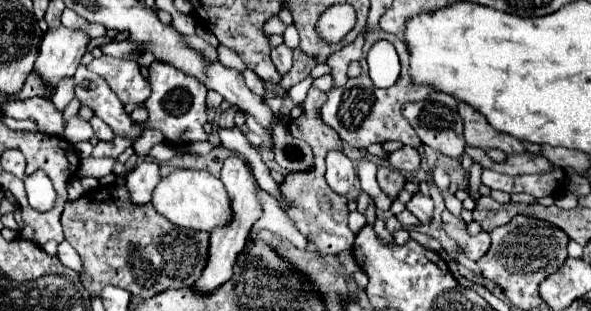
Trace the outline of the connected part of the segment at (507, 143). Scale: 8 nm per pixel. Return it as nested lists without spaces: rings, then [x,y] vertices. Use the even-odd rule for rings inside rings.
[[[461,101],[459,103],[459,115],[461,115],[463,123],[465,123],[465,141],[469,145],[481,147],[483,151],[489,149],[489,147],[495,147],[495,149],[505,151],[507,155],[525,153],[525,147],[521,145],[519,139],[509,137],[507,133],[501,133],[501,131],[493,129],[489,125],[489,121],[477,109],[473,109],[471,105]]]

